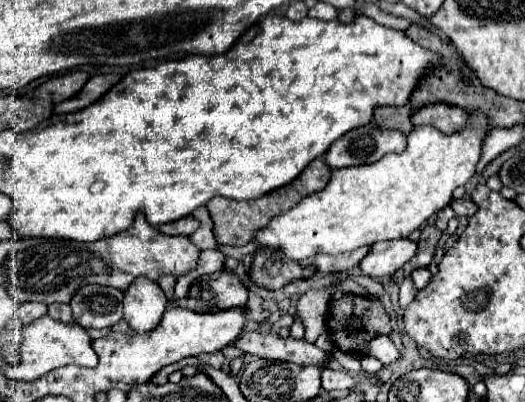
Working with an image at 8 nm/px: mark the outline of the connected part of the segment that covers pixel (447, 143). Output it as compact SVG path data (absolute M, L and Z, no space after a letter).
M471 114L469 126L451 136L431 126L415 126L407 136L407 150L403 154L387 154L375 164L333 170L323 190L303 198L297 206L279 214L279 218L273 218L255 234L253 242L259 248L279 250L285 258L301 262L315 254L335 256L375 242L407 238L429 216L449 206L453 190L475 174L487 130L483 114Z

